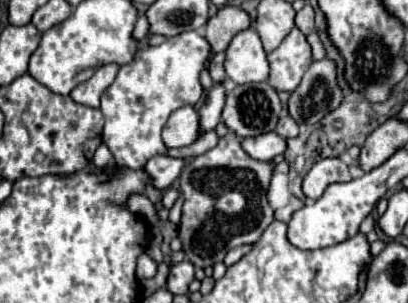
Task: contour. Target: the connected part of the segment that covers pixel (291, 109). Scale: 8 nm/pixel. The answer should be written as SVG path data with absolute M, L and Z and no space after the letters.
M330 59L310 65L302 83L288 99L288 113L296 123L318 123L342 101L342 91L336 85L336 67Z

